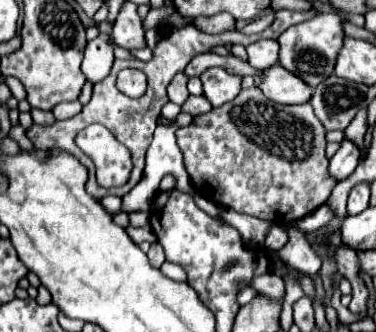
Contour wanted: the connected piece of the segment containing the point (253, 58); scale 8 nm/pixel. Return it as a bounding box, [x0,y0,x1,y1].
[246,39,278,69]

